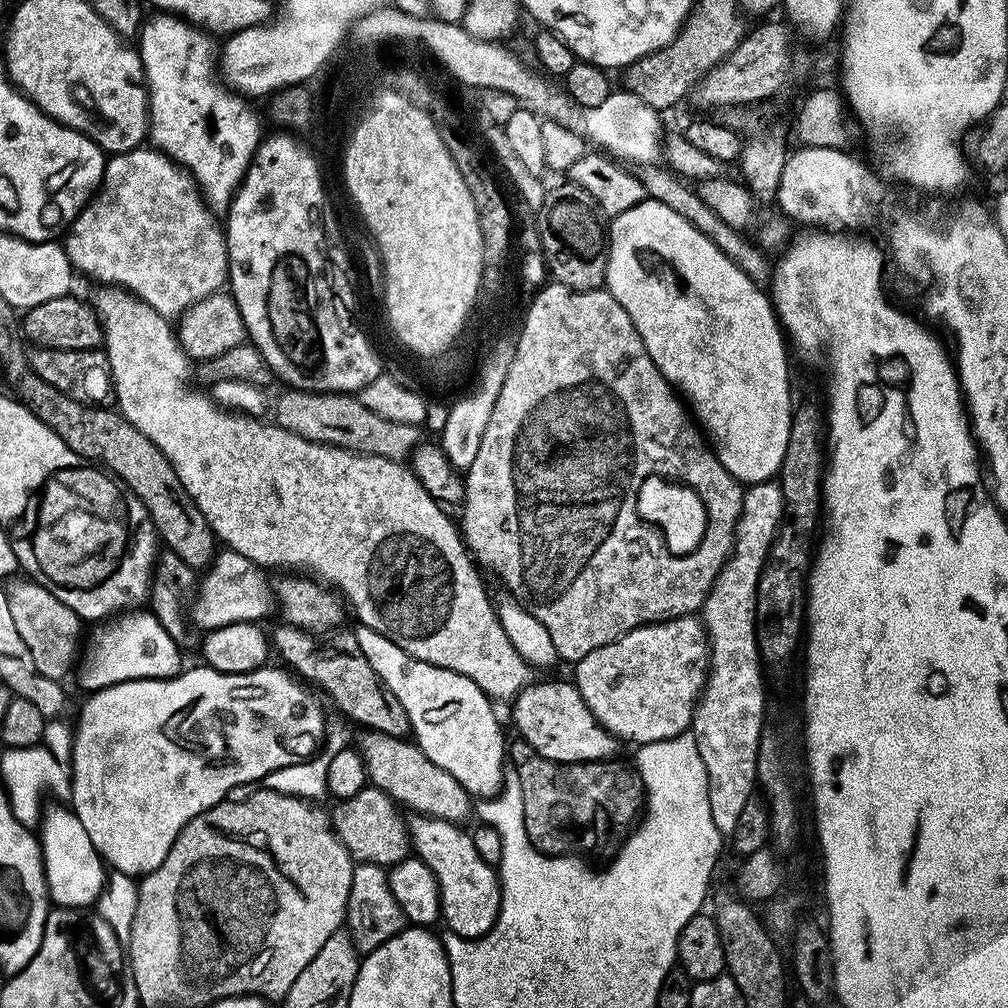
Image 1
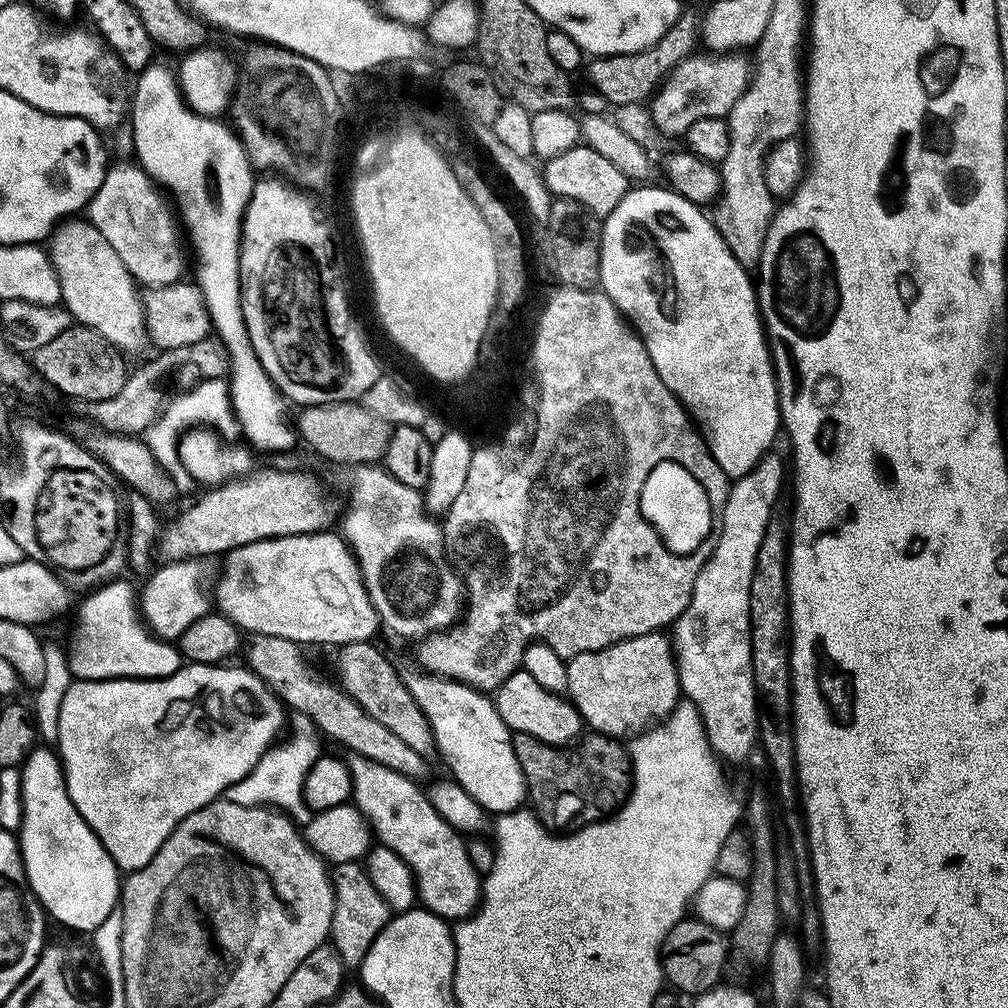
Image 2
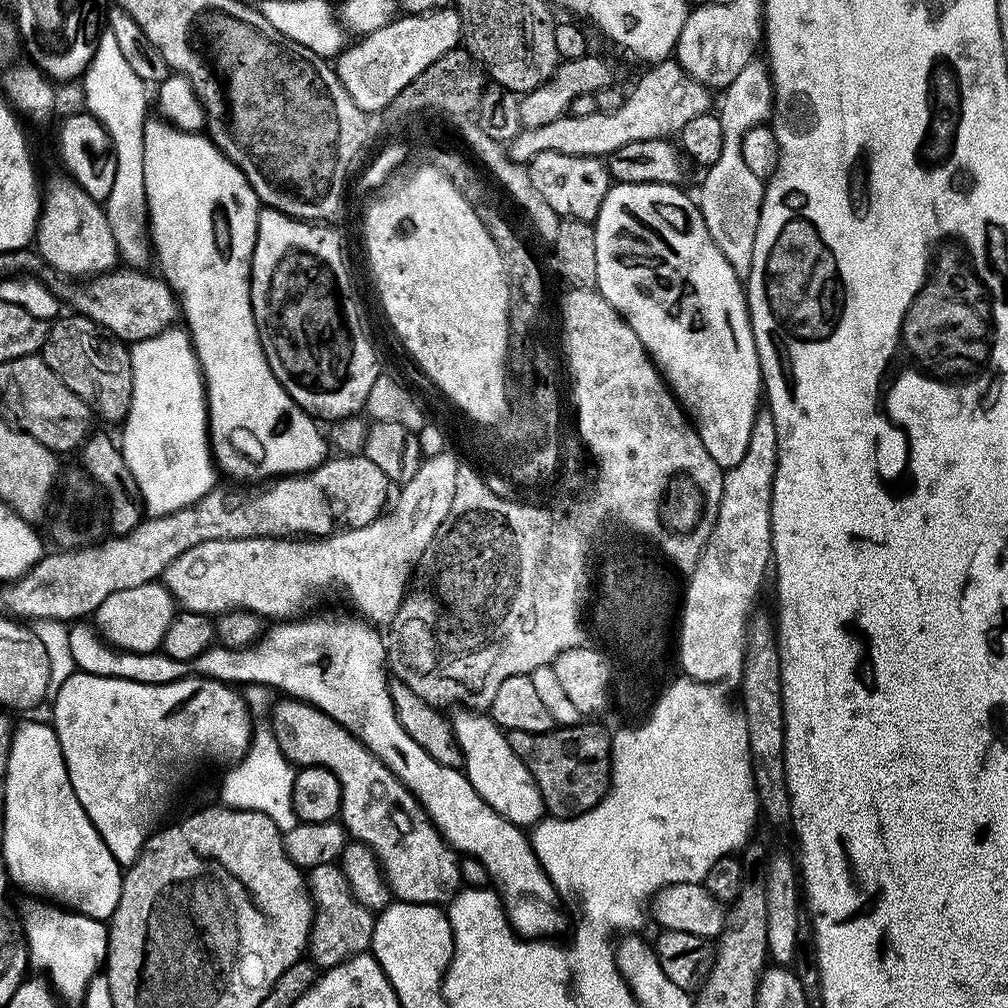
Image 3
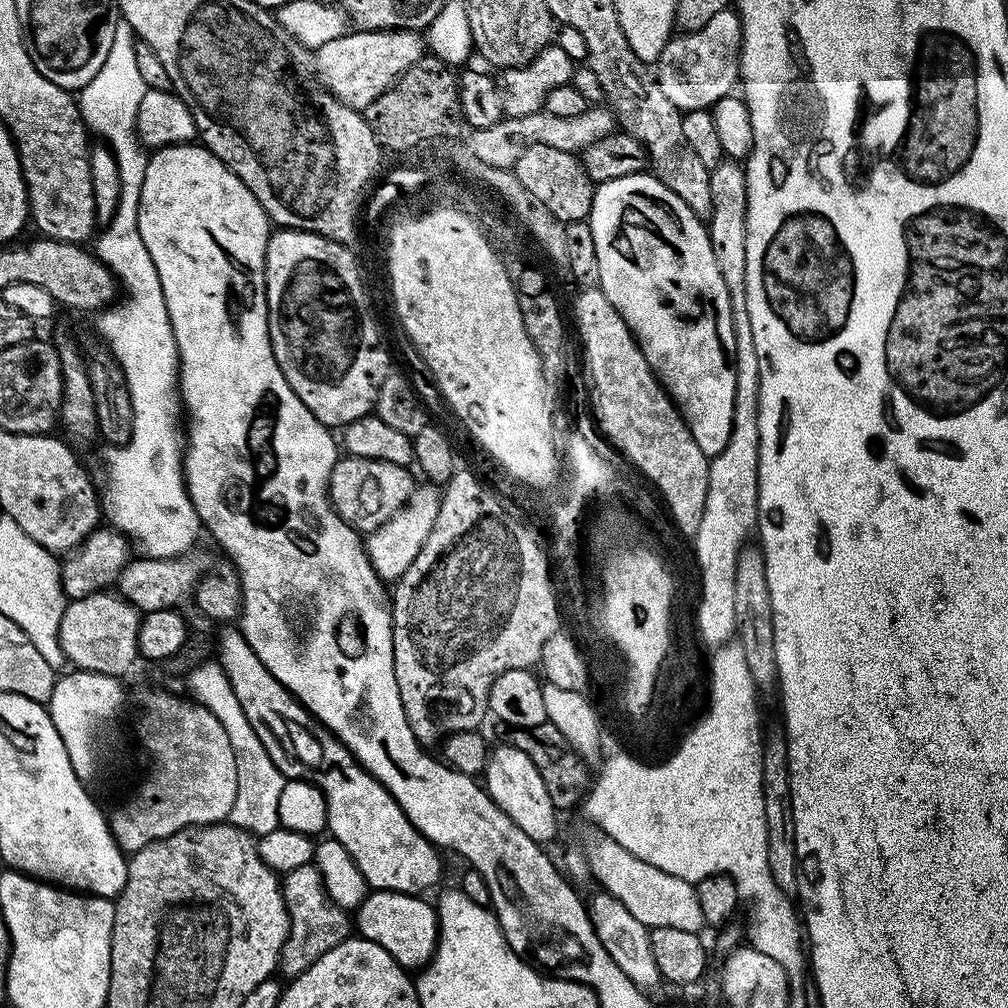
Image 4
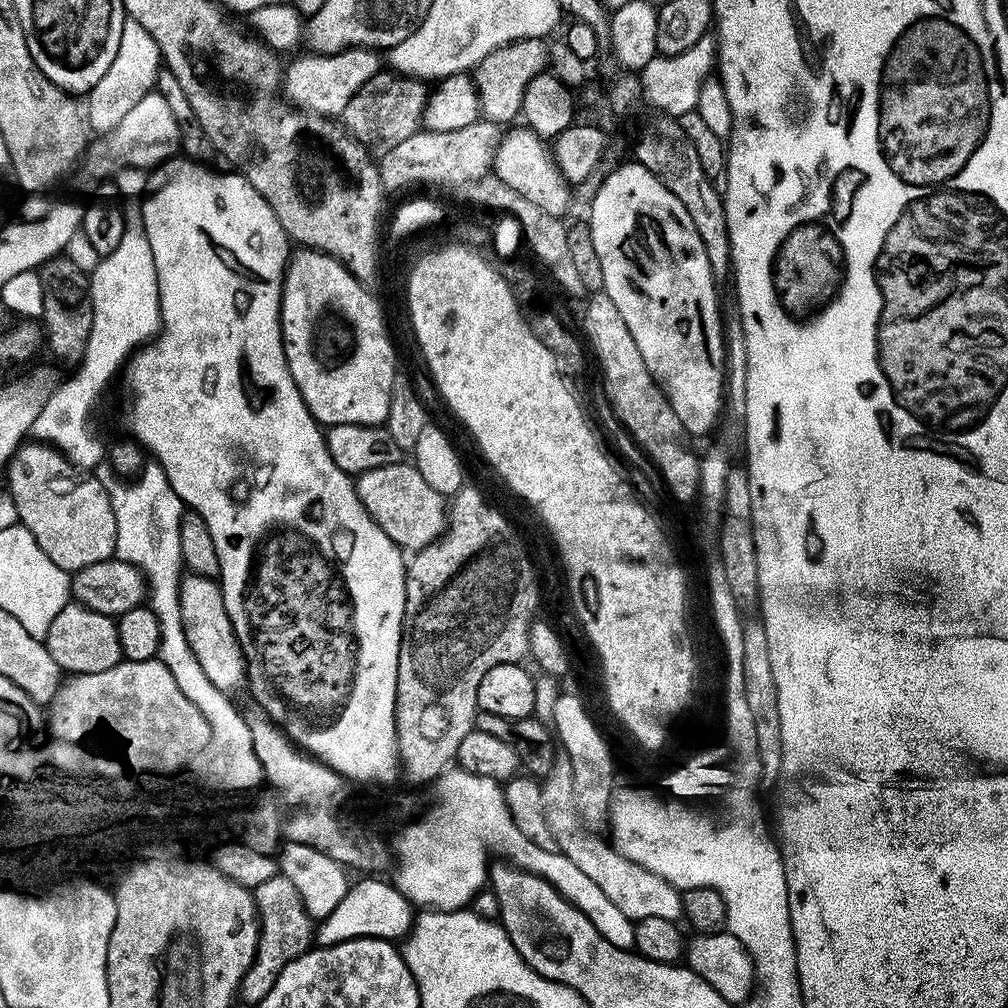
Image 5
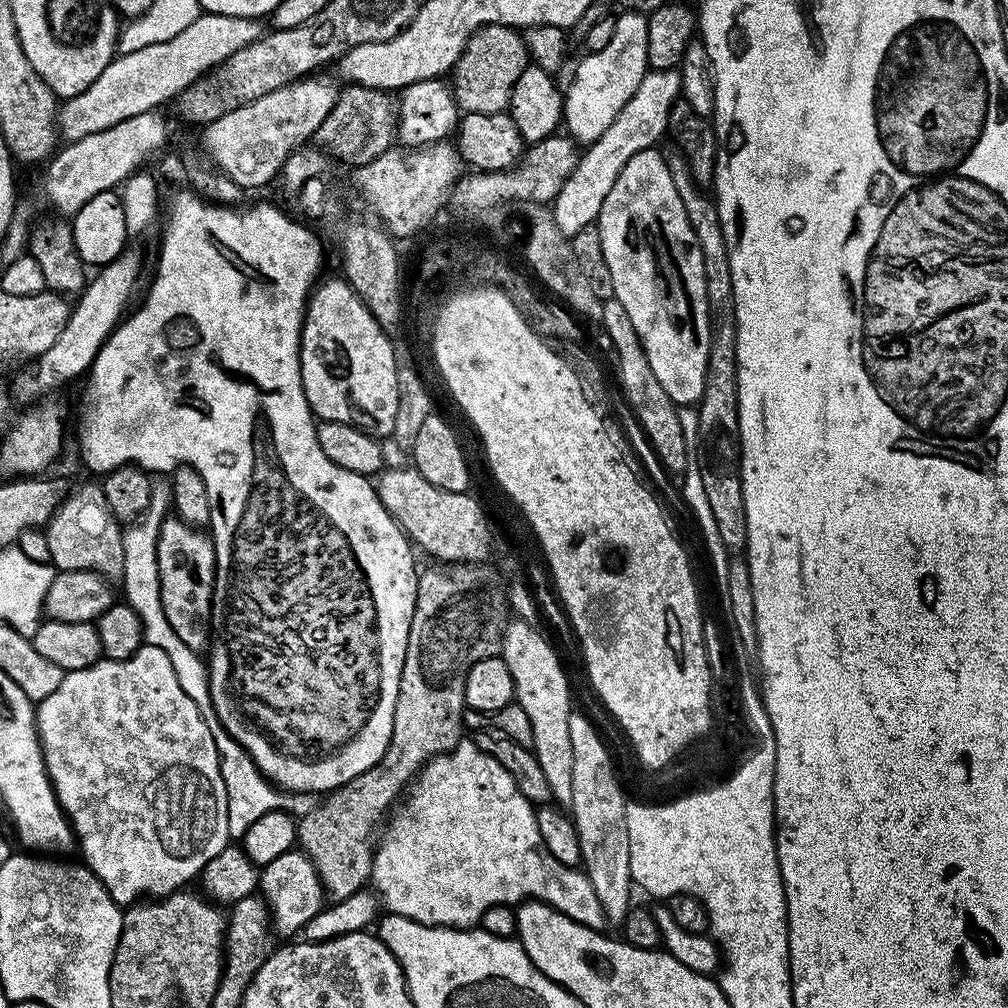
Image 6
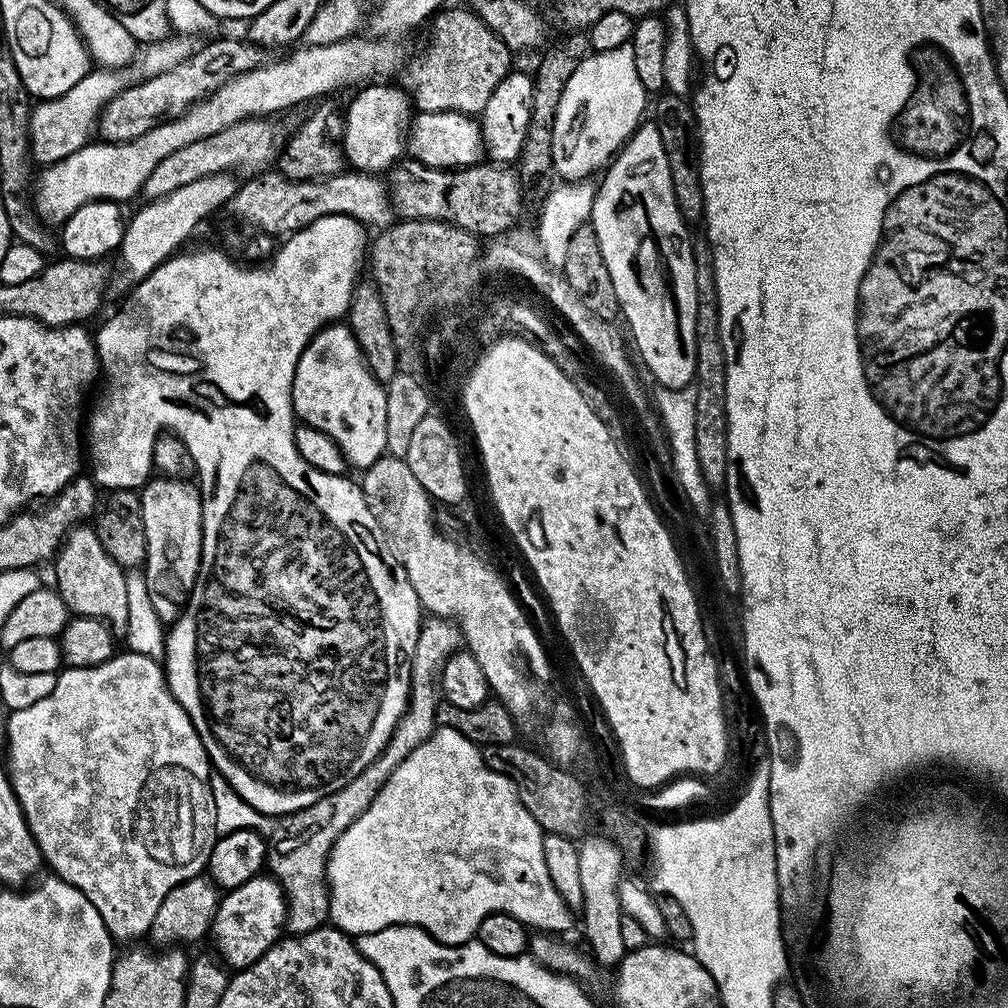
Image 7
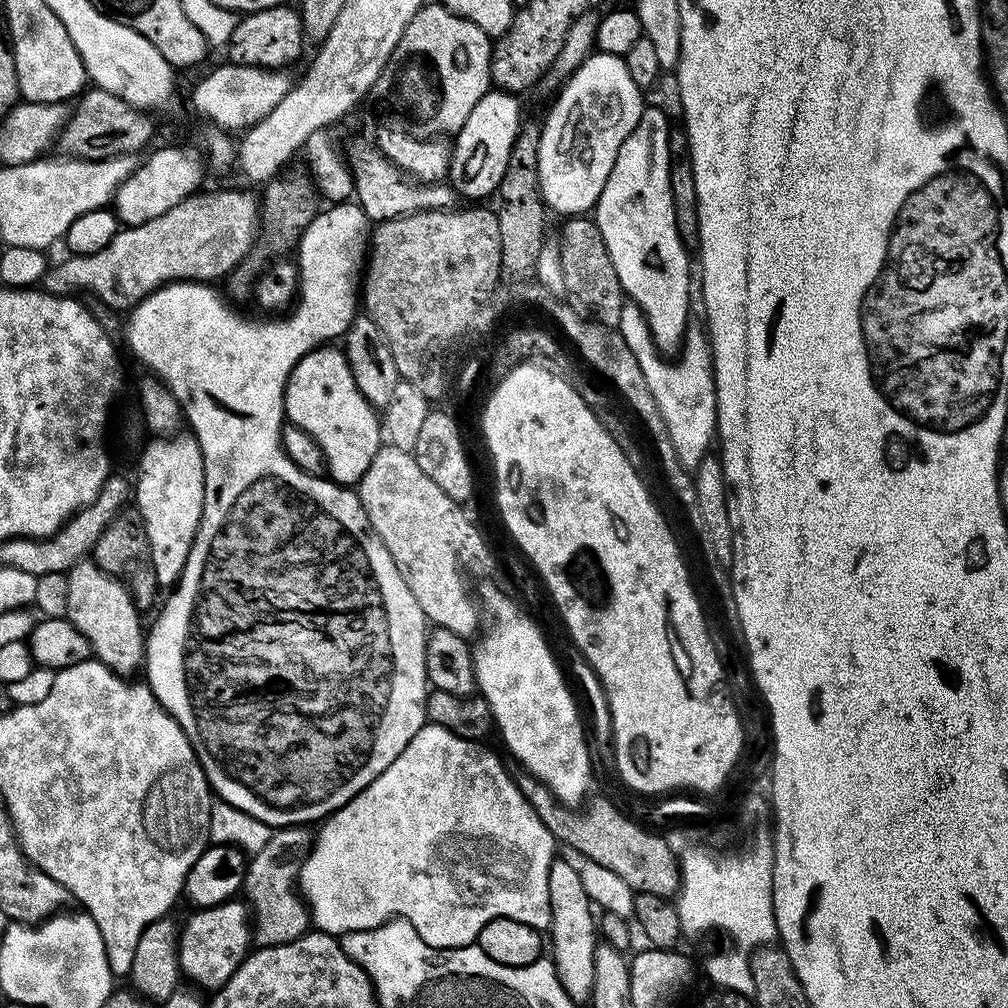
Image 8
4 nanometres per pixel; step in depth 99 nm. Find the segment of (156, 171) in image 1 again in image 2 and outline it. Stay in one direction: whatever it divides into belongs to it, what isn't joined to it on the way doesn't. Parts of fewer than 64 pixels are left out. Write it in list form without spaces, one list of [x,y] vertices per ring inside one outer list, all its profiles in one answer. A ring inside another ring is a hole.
[[[113,163],[109,167],[102,186],[92,195],[92,201],[87,206],[86,218],[98,230],[98,234],[102,234],[102,238],[106,238],[106,242],[110,242],[110,246],[114,246],[114,254],[118,254],[118,258],[122,258],[126,270],[130,270],[137,285],[161,288],[167,284],[177,283],[183,277],[180,275],[184,272],[186,244],[182,239],[182,228],[178,223],[177,213],[174,211],[165,189],[148,176],[139,163],[131,163]]]

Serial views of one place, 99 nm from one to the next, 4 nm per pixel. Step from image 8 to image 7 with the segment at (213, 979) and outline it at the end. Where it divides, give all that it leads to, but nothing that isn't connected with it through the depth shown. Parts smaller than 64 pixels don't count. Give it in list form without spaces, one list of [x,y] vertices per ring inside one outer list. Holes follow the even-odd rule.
[[[257,874],[242,886],[225,891],[219,897],[212,919],[210,940],[216,943],[221,956],[219,959],[229,969],[243,970],[258,962],[258,958],[262,958],[262,954],[281,939],[285,928],[286,901],[283,888],[271,875]]]

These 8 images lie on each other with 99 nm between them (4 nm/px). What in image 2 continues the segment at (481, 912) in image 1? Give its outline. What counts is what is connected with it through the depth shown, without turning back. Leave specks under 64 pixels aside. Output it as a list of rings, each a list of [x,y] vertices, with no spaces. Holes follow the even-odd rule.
[[[353,755],[351,759],[347,761],[352,775],[351,799],[368,819],[375,839],[394,850],[416,875],[419,903],[449,922],[468,919],[480,906],[482,877],[471,865],[470,854],[466,854],[465,837],[438,814],[429,793],[420,792],[413,777],[398,774],[365,756]]]

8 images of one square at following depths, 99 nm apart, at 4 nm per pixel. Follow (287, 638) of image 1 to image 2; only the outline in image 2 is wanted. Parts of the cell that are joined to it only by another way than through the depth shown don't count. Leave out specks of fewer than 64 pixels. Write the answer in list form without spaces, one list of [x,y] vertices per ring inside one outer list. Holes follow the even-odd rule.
[[[372,642],[346,644],[339,649],[340,657],[336,660],[336,672],[340,675],[339,687],[350,698],[354,698],[354,702],[358,702],[358,706],[362,706],[362,710],[366,710],[370,718],[382,722],[386,730],[392,731],[397,738],[402,738],[402,742],[406,742],[410,750],[415,750],[426,758],[435,757],[436,739],[426,714],[422,714],[418,702],[414,702],[401,673],[396,673],[395,666],[374,645]]]

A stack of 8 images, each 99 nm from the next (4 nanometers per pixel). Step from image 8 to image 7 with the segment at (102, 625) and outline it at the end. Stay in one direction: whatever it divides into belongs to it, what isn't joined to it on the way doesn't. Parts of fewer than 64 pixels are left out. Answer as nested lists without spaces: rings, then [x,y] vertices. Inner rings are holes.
[[[77,526],[68,533],[68,539],[54,557],[56,564],[55,587],[64,600],[69,613],[76,616],[94,616],[113,629],[122,630],[128,625],[126,610],[126,572],[102,550],[95,527]]]

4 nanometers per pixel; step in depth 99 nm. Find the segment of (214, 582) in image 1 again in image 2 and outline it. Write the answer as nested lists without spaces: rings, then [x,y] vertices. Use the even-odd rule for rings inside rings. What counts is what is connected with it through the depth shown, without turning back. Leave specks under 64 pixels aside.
[[[200,558],[164,562],[143,581],[144,589],[141,587],[138,592],[138,611],[154,636],[169,642],[179,641],[186,626],[194,626],[198,618],[208,615],[210,596],[204,593],[204,564]]]

